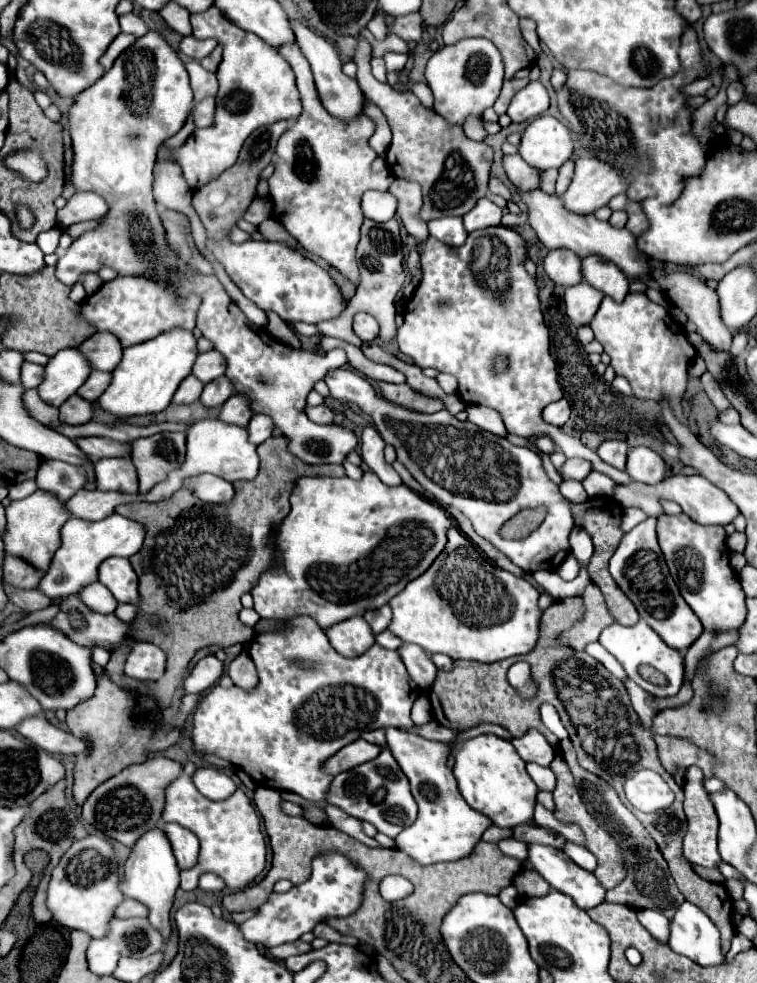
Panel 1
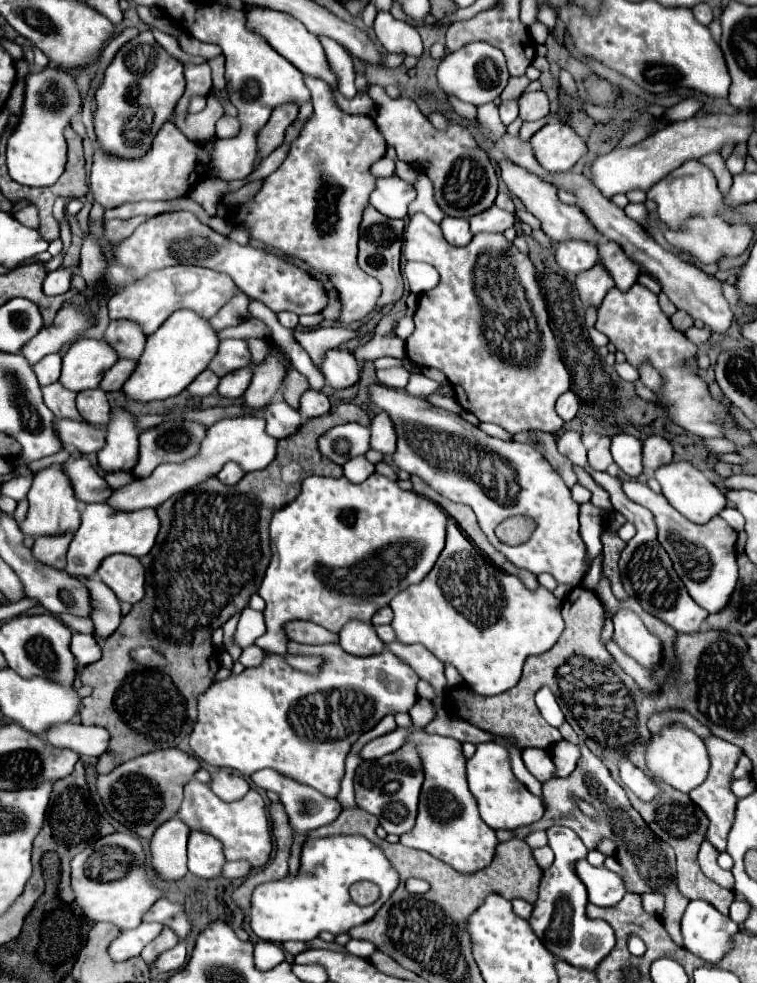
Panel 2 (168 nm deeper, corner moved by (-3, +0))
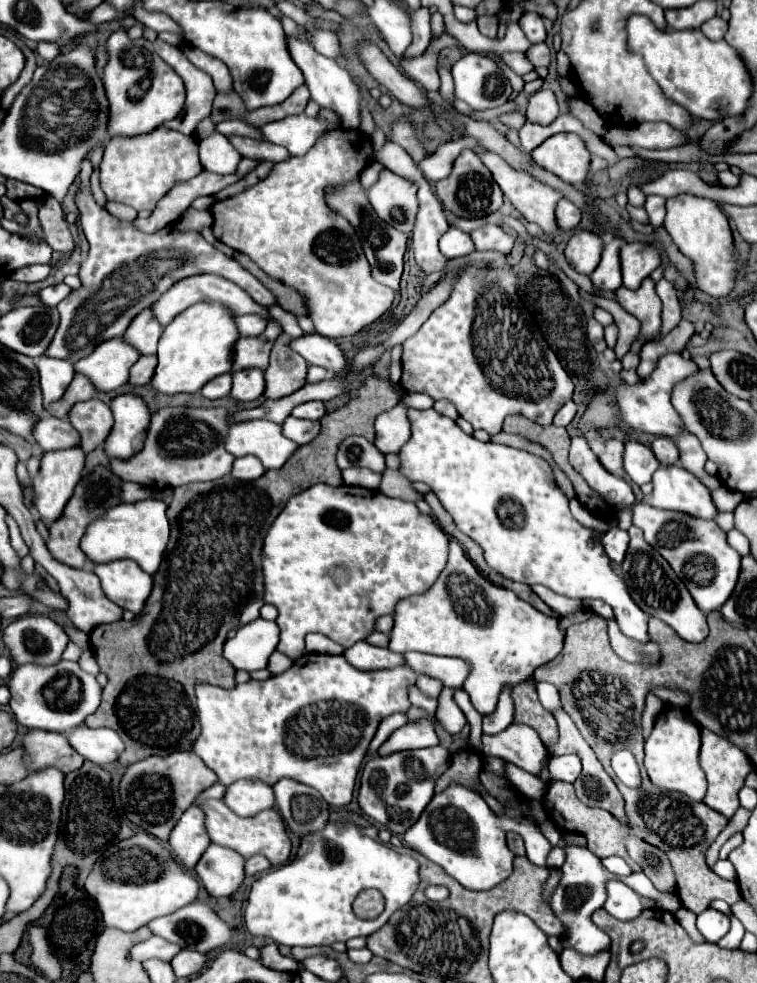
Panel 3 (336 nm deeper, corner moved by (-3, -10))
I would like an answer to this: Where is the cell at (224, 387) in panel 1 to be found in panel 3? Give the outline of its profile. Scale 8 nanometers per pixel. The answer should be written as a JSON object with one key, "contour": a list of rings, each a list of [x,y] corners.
{"contour":[[[244,369],[244,371],[238,371],[232,375],[234,383],[232,383],[232,391],[230,391],[230,397],[236,399],[236,401],[254,401],[258,399],[262,393],[264,393],[264,377],[262,377],[262,371],[260,369]]]}

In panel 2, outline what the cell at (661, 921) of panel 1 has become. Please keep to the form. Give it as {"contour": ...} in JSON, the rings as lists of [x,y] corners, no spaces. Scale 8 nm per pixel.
{"contour":[[[646,893],[642,897],[642,901],[644,901],[644,909],[650,911],[650,913],[660,915],[664,911],[664,897],[658,895],[658,893]]]}

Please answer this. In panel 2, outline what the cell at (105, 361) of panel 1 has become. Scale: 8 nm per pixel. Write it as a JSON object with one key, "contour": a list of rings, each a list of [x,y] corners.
{"contour":[[[128,319],[110,321],[104,339],[118,351],[120,357],[126,359],[138,359],[146,345],[146,333],[142,331],[142,327]]]}

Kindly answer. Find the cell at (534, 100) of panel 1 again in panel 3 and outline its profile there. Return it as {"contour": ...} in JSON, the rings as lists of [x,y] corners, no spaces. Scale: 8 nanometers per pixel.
{"contour":[[[540,89],[530,97],[528,109],[526,109],[526,119],[530,123],[538,123],[538,125],[548,125],[558,117],[558,103],[552,91],[548,89]]]}

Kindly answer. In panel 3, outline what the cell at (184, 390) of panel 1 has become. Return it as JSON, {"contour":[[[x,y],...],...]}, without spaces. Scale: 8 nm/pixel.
{"contour":[[[224,373],[222,377],[214,377],[214,381],[208,381],[200,393],[206,399],[220,399],[220,397],[226,397],[230,389],[232,389],[232,375]]]}

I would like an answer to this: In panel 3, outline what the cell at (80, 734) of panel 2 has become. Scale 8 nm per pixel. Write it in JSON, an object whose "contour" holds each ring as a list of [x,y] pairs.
{"contour":[[[80,725],[68,733],[68,743],[76,753],[96,765],[114,763],[124,749],[124,743],[118,733],[106,727],[90,729],[86,725]]]}

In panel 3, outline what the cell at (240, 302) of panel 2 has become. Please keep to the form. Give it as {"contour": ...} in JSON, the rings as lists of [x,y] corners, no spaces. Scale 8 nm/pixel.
{"contour":[[[240,315],[234,317],[234,323],[238,327],[240,337],[256,337],[266,329],[266,323],[254,315]]]}

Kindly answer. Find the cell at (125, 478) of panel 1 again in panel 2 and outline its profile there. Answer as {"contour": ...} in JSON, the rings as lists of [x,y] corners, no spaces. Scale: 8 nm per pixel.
{"contour":[[[114,409],[106,427],[106,445],[98,451],[98,463],[106,473],[132,471],[138,461],[138,427],[126,409]]]}

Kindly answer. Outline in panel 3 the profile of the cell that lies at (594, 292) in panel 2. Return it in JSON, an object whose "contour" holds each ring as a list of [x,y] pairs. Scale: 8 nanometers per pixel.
{"contour":[[[612,239],[610,243],[606,243],[606,247],[602,251],[602,261],[594,269],[594,273],[590,275],[590,281],[592,281],[594,289],[616,291],[622,285],[622,273],[620,273],[620,265],[618,265],[620,245],[622,245],[620,239]]]}

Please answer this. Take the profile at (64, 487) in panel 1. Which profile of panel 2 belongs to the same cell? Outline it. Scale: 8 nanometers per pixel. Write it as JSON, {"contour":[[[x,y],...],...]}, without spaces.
{"contour":[[[72,459],[66,463],[66,473],[74,483],[76,499],[82,503],[96,503],[106,501],[114,491],[108,487],[106,479],[100,477],[88,459]]]}

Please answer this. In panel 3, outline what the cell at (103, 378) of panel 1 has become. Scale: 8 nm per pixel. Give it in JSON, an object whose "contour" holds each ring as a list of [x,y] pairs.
{"contour":[[[150,355],[150,357],[140,357],[132,369],[130,369],[130,379],[128,383],[130,385],[146,385],[150,383],[150,377],[154,373],[154,365],[156,365],[156,355]]]}

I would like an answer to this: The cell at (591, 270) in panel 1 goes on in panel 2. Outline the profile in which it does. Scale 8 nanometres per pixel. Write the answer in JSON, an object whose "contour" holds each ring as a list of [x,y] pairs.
{"contour":[[[608,241],[608,243],[600,245],[598,251],[600,251],[600,261],[612,275],[616,287],[622,291],[630,289],[640,275],[638,263],[632,263],[632,259],[622,251],[622,247],[618,247],[618,243]]]}

